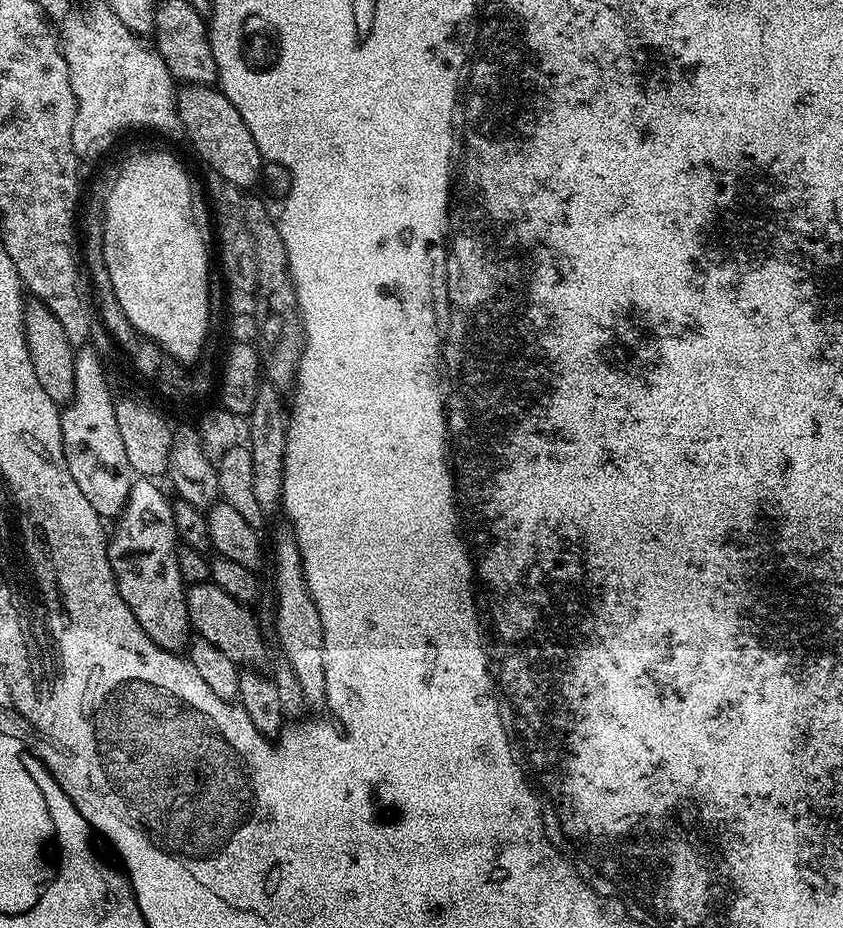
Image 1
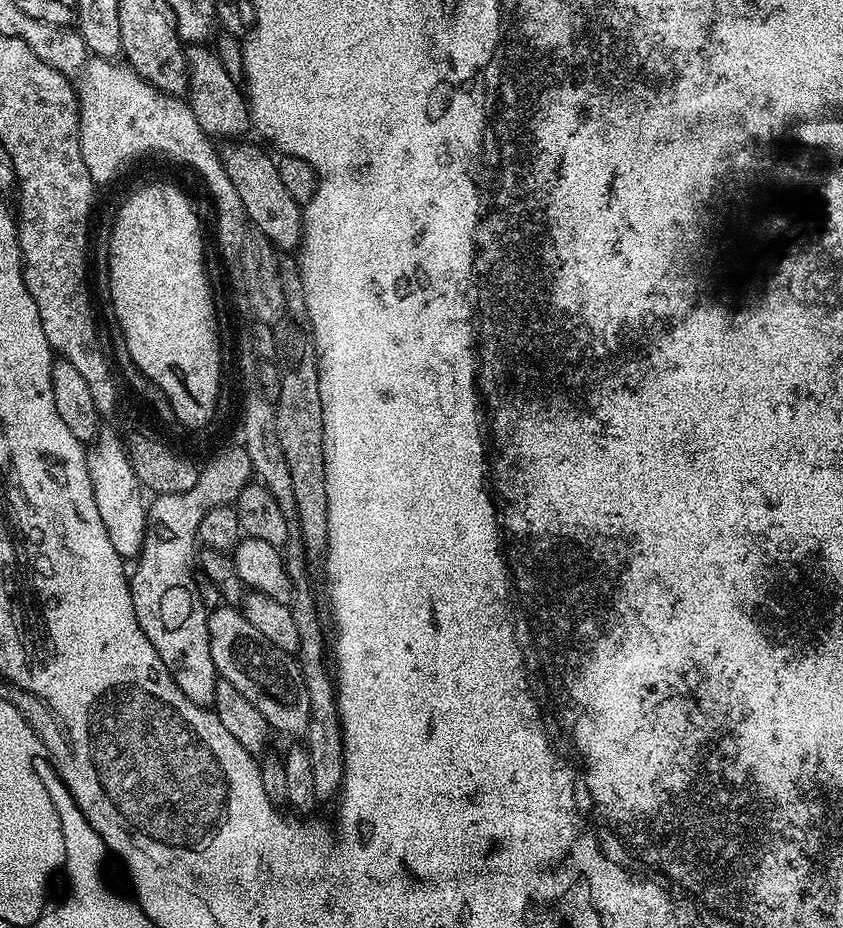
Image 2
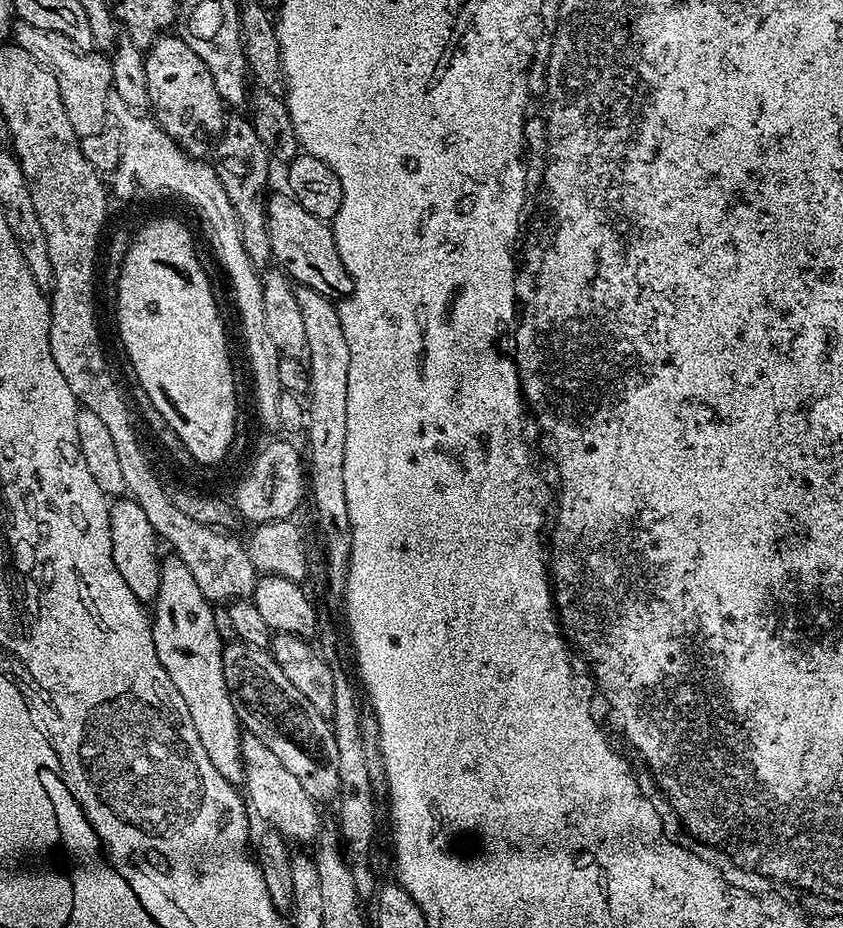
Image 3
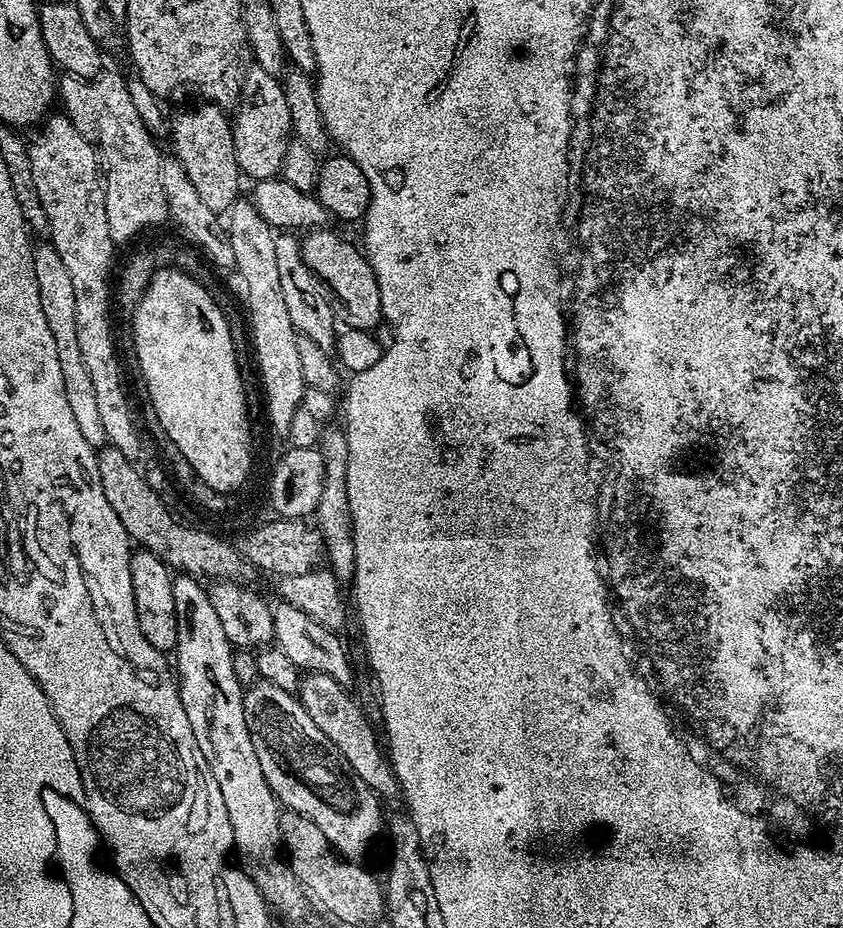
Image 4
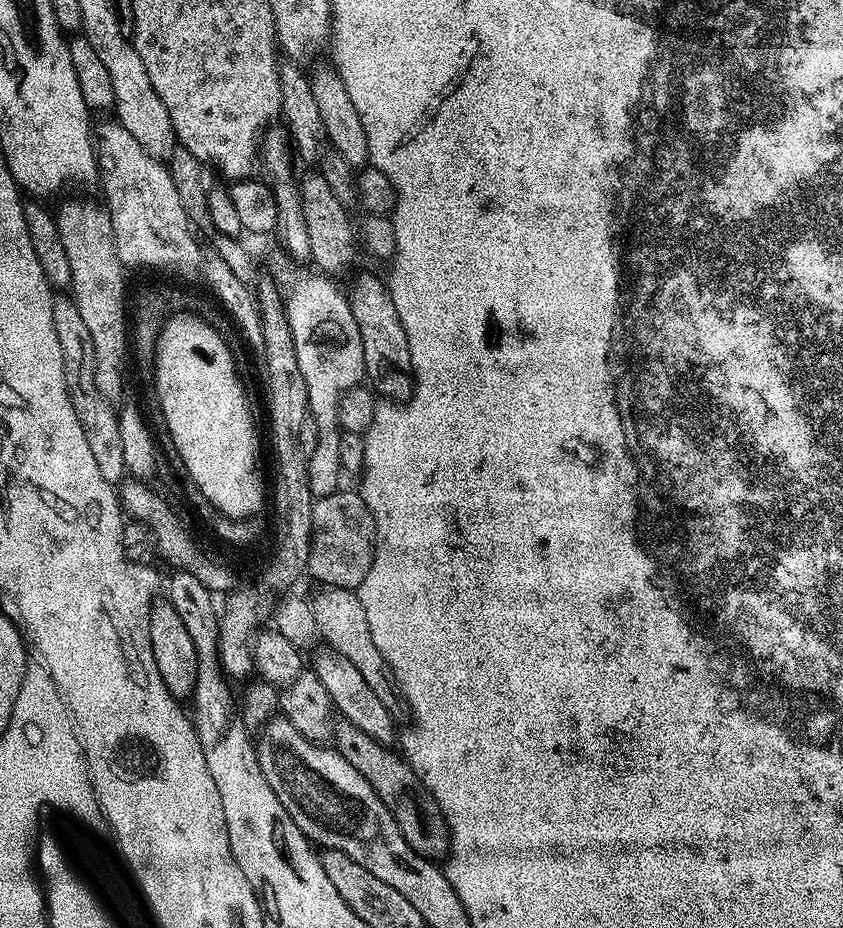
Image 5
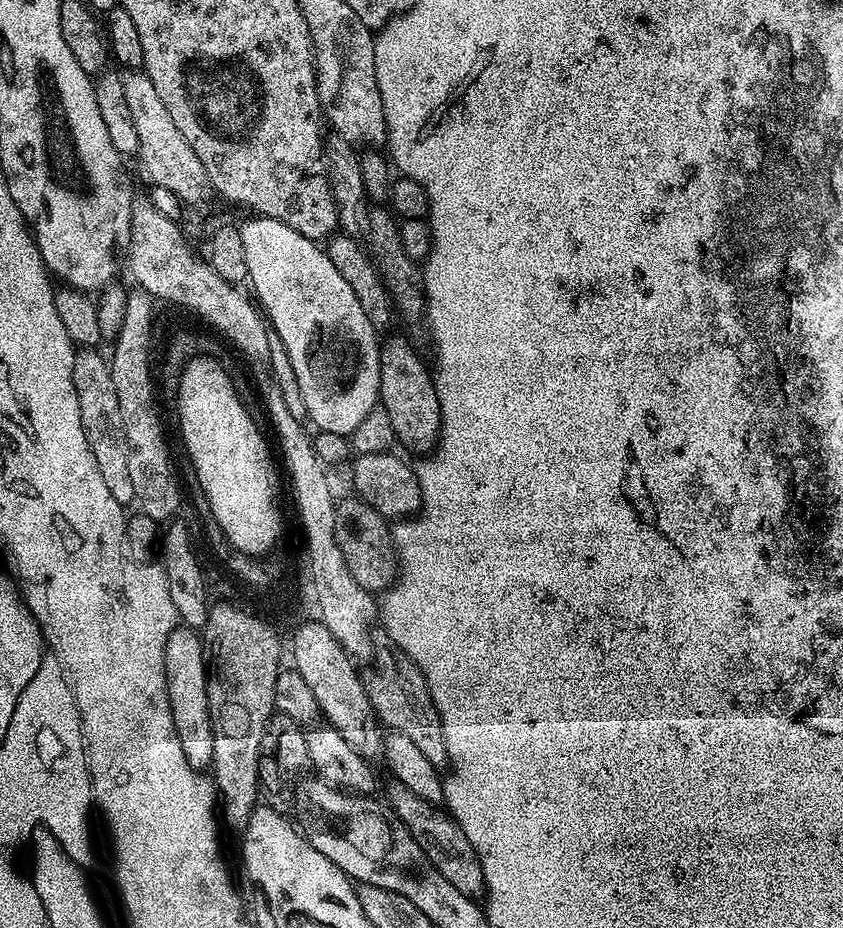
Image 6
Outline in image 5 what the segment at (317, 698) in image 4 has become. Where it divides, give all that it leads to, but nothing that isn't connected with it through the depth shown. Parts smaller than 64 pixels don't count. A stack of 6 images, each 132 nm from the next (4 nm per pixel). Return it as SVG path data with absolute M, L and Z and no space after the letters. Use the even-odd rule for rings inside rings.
M343 718L335 721L332 730L334 747L366 782L378 794L378 798L390 810L402 838L416 851L419 856L429 858L443 857L448 847L448 827L440 808L432 801L432 795L424 789L424 784L414 774L412 767L408 765L403 755L397 754L385 745L379 744L377 740L370 738L368 734L362 734L358 726L354 726L349 720Z

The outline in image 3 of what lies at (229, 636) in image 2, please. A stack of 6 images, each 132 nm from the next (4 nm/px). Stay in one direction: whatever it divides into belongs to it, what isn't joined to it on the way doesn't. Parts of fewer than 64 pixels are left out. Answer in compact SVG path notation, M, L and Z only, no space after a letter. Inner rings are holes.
M235 638L229 639L222 654L222 674L226 674L226 690L230 690L230 698L234 702L236 717L241 725L258 738L262 738L266 746L270 746L270 754L275 754L281 760L282 766L286 766L286 770L290 770L290 774L294 774L294 778L302 782L306 794L310 794L317 802L324 802L331 796L333 799L340 791L340 783L338 746L334 746L332 725L325 716L318 714L318 710L314 710L314 706L310 706L308 699L302 698L301 692L287 680L286 674L282 674L271 651L268 648L250 646Z

